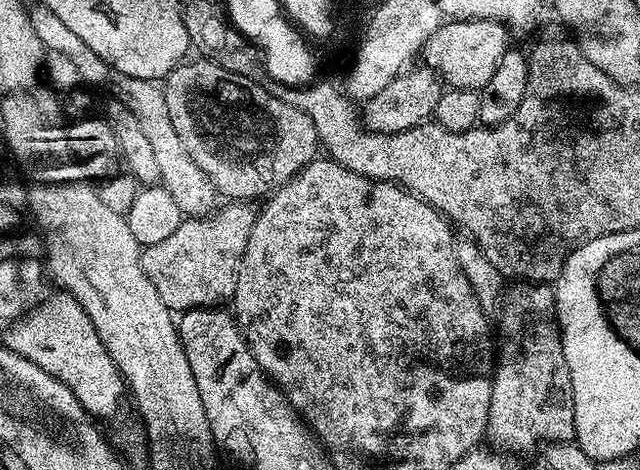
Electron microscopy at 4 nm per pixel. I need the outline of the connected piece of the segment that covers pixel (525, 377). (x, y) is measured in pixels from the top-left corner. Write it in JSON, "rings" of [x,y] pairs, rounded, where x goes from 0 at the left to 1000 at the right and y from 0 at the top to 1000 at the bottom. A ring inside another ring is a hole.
{"rings":[[[816,598],[789,621],[778,660],[778,757],[772,768],[769,840],[763,885],[761,936],[773,953],[795,966],[819,964],[845,943],[888,943],[900,928],[897,909],[897,840],[891,815],[891,781],[884,781],[884,755],[869,687],[869,619],[861,604]]]}

